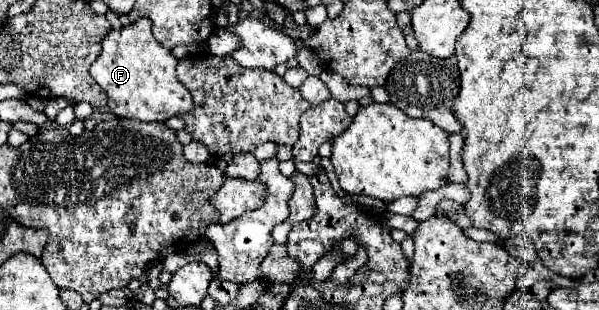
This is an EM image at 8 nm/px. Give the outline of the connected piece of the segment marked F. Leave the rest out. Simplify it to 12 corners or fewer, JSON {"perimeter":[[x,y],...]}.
{"perimeter":[[149,18],[109,30],[93,80],[119,118],[191,112]]}

